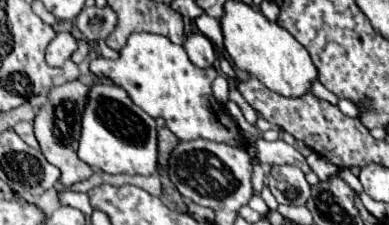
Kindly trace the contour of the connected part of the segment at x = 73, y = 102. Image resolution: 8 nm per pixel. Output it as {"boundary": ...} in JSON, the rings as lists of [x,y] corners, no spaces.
{"boundary":[[[76,79],[50,89],[46,103],[42,105],[40,113],[34,119],[34,135],[40,143],[44,157],[62,171],[62,177],[60,177],[62,185],[84,181],[94,173],[92,167],[80,161],[76,155],[76,147],[80,139],[80,119],[84,115],[84,103],[88,103],[88,87],[90,87],[88,83],[82,83]]]}

